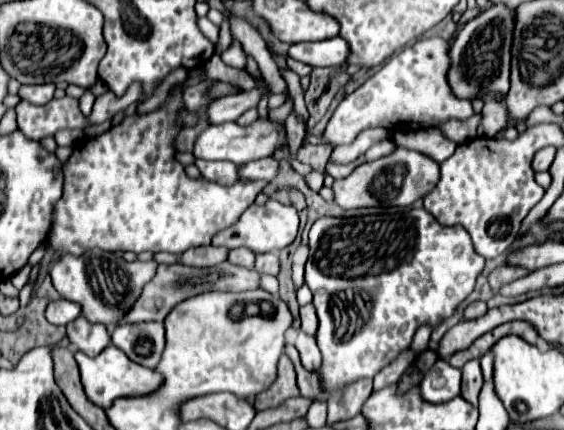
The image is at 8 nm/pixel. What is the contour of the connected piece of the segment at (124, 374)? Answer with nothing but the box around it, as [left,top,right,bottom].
[75,345,163,409]

